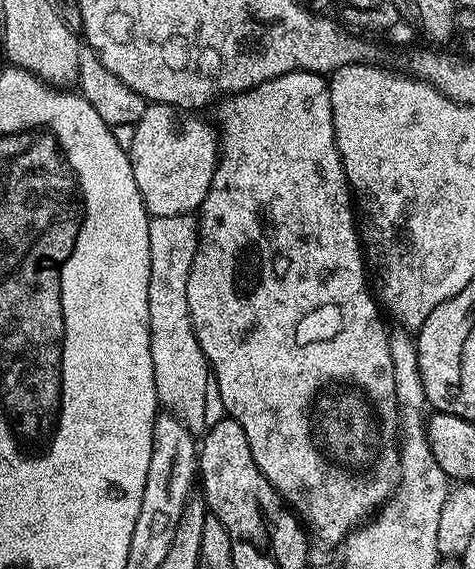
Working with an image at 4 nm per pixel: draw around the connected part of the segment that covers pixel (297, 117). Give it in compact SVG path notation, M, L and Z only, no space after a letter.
M295 71L253 85L244 93L227 96L217 102L216 108L216 128L220 134L218 166L212 175L212 187L208 187L208 195L204 195L204 203L196 217L198 246L192 259L192 271L188 275L188 311L192 327L210 365L216 397L218 393L225 412L233 421L240 423L240 427L244 427L256 467L260 467L264 479L272 483L315 542L338 547L355 529L371 520L398 492L402 479L402 454L398 415L400 402L396 395L390 333L382 322L383 314L368 284L362 239L358 236L356 206L350 184L346 181L332 123L330 87L321 73Z

